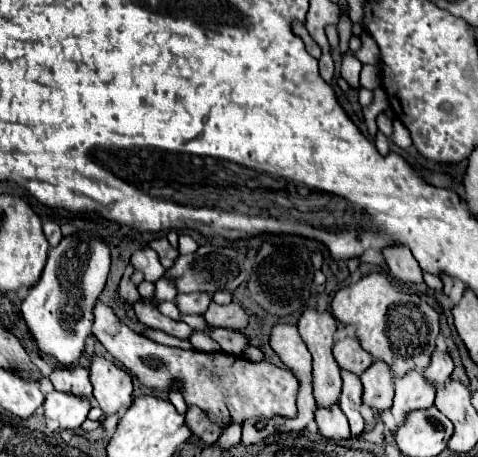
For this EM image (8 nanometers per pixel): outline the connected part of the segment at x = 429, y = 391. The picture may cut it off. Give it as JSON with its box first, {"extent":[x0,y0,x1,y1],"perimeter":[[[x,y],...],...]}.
{"extent":[393,371,435,425],"perimeter":[[[409,371],[407,377],[401,377],[395,381],[395,397],[393,397],[393,419],[395,425],[403,425],[407,419],[407,413],[415,409],[427,409],[433,405],[435,399],[435,387],[423,379],[419,371]]]}

